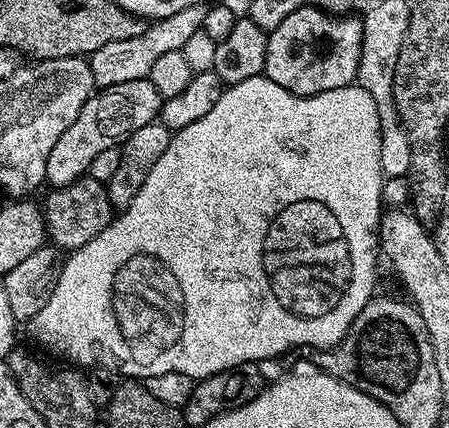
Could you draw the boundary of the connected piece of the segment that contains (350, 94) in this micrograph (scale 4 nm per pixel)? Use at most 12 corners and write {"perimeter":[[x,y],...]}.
{"perimeter":[[361,87],[223,88],[30,337],[126,379],[339,345]]}

